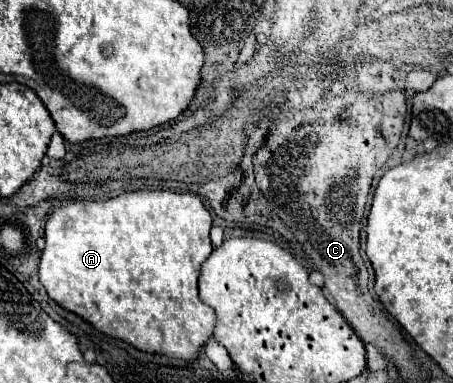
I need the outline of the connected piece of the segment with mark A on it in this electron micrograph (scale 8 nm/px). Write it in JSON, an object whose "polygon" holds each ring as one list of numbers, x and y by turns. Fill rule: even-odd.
{"polygon":[[127,191,127,193,121,193,107,201,75,201,75,203,69,203,65,207,57,209,45,225,45,249,41,253,39,279,53,301,57,301,67,311,79,315,81,319,85,319,93,329,97,329,109,337,121,339,139,351,161,353,161,355,175,357,181,361,197,361,199,351,213,337,213,329,215,329,213,309,207,307,205,303,201,303,199,293,197,293,201,265,207,261,207,257,213,251,211,239,209,239,209,229,211,229,211,215,209,215,207,207,203,205,203,201,197,195,189,195,189,193,179,195,173,191]]}

